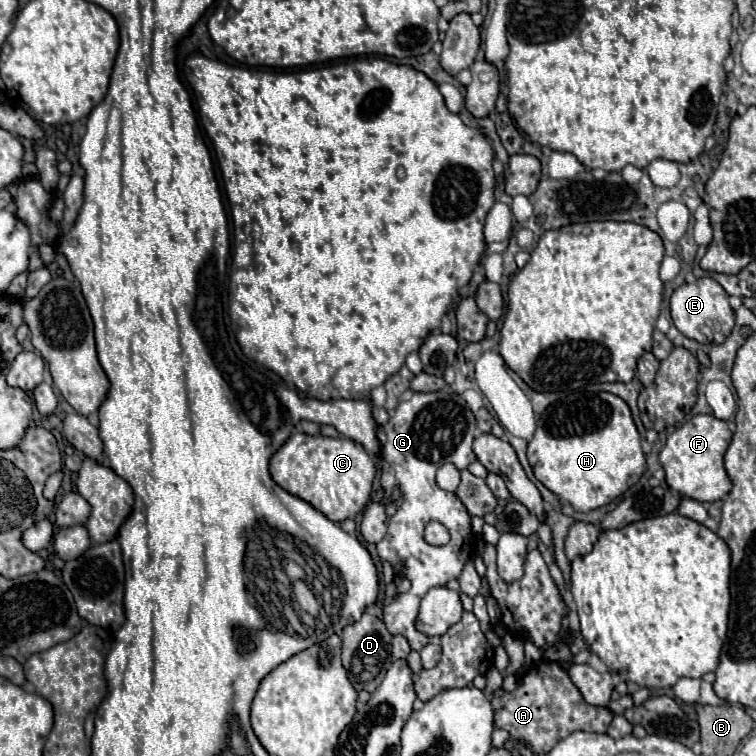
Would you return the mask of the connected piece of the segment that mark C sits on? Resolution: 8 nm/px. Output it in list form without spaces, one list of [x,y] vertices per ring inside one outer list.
[[[291,434],[271,456],[269,472],[283,490],[309,502],[331,522],[343,522],[347,518],[355,518],[367,506],[377,470],[373,456],[349,438]]]

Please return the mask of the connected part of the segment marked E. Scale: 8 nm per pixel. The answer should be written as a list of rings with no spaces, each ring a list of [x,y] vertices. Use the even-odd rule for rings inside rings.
[[[697,278],[693,284],[683,284],[679,286],[673,296],[671,296],[671,318],[675,328],[685,334],[687,338],[693,338],[697,342],[709,342],[707,336],[701,334],[701,326],[709,326],[713,330],[713,342],[723,342],[729,334],[731,328],[735,324],[735,316],[733,310],[729,306],[727,300],[727,292],[721,288],[719,282],[715,282],[713,278]]]

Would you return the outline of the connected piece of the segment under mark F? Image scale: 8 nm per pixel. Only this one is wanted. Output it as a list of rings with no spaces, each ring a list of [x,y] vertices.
[[[697,414],[683,426],[679,426],[663,446],[659,462],[667,474],[667,484],[671,490],[679,492],[685,498],[711,504],[721,500],[731,490],[731,480],[723,468],[725,450],[731,444],[731,430],[727,422],[715,418],[713,414]]]

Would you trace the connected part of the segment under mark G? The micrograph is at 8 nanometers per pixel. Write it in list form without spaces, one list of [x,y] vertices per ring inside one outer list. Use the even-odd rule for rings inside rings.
[[[443,390],[429,394],[415,392],[411,400],[399,402],[387,424],[377,428],[383,472],[395,472],[395,480],[399,480],[395,486],[401,488],[405,498],[399,510],[391,516],[389,530],[377,544],[377,550],[381,560],[391,564],[403,562],[405,576],[411,582],[411,590],[407,594],[399,594],[393,604],[383,608],[383,622],[393,636],[405,636],[415,652],[421,652],[421,648],[431,642],[427,636],[415,630],[419,602],[431,588],[457,580],[475,548],[475,534],[471,530],[471,516],[467,514],[467,508],[457,494],[441,490],[435,482],[435,474],[443,464],[453,464],[457,470],[465,470],[475,460],[471,450],[475,430],[475,416],[467,402],[459,394],[449,394]],[[429,520],[437,520],[447,526],[451,532],[451,542],[447,546],[429,546],[423,540],[423,528]]]

